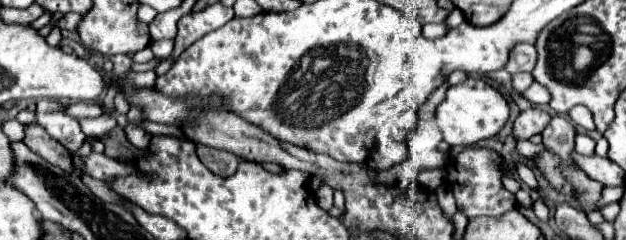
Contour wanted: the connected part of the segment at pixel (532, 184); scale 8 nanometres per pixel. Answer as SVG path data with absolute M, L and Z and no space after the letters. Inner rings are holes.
M516 163L516 171L518 171L518 175L520 175L520 181L526 183L532 193L538 193L538 181L536 181L536 177L534 177L534 171L532 171L526 163Z

